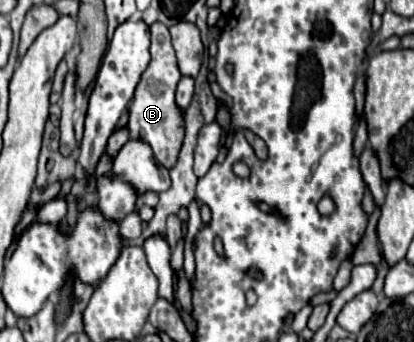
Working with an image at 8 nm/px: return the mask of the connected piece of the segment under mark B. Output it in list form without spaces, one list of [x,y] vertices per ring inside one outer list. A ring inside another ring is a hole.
[[[153,23],[151,25],[151,63],[135,89],[133,101],[127,107],[127,113],[129,113],[127,129],[131,139],[147,143],[153,149],[157,163],[161,163],[167,169],[171,169],[177,163],[179,151],[185,139],[185,113],[175,101],[175,89],[179,79],[181,79],[181,71],[177,65],[175,49],[171,45],[169,29],[163,23]]]

